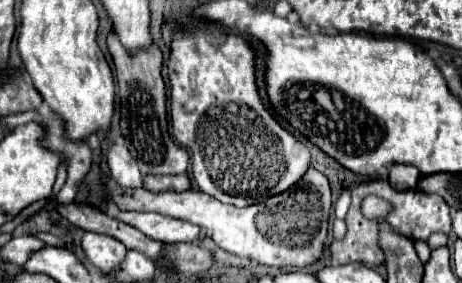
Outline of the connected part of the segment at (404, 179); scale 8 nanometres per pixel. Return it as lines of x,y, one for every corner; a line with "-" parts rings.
394,164
390,168
390,184
398,190
416,188
418,184
418,170
408,164

